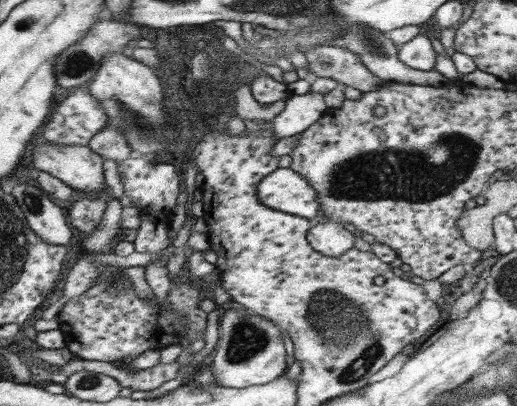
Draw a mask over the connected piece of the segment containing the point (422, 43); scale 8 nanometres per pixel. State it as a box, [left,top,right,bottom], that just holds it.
[399,35,437,70]

